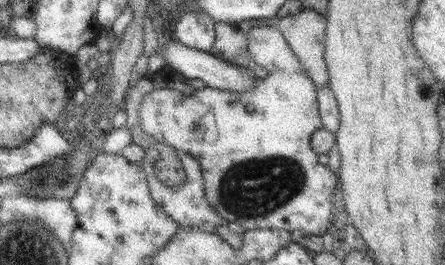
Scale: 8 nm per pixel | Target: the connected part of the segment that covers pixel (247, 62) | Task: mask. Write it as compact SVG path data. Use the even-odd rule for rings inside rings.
M242 21L215 22L214 44L209 52L227 63L253 69L258 78L265 78L268 75L264 67L249 59L247 29L243 29L243 25L240 23L242 24Z

